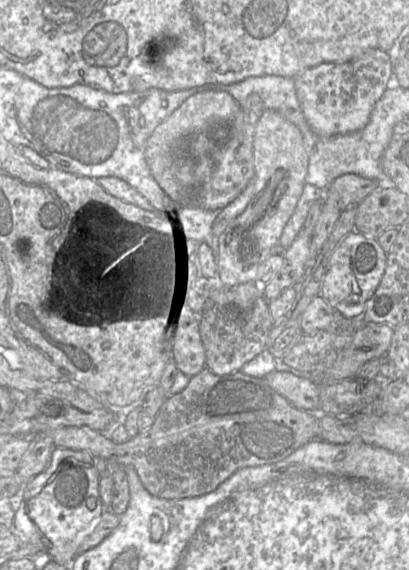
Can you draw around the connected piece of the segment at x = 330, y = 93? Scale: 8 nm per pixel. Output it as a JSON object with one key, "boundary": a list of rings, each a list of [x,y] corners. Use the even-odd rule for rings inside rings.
{"boundary":[[[375,48],[355,60],[309,68],[294,77],[294,84],[301,110],[311,130],[319,136],[330,137],[364,128],[376,102],[391,86],[392,75],[390,55]]]}

